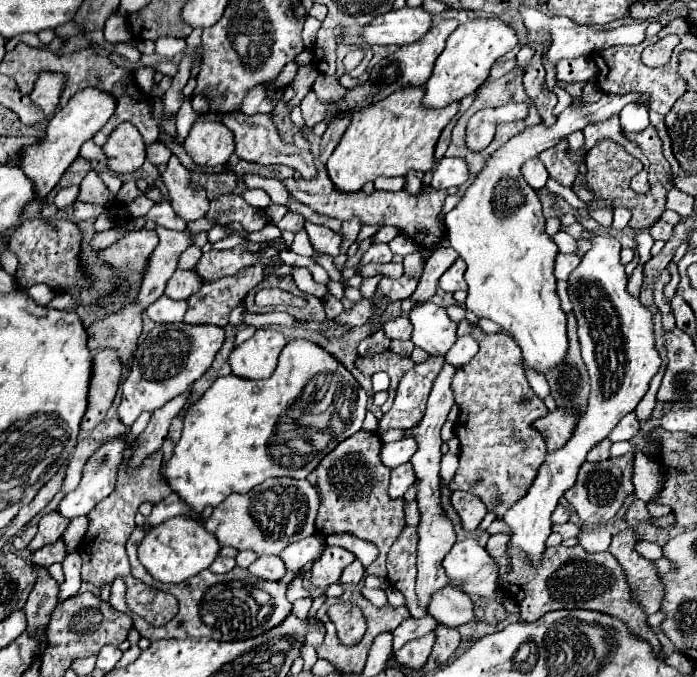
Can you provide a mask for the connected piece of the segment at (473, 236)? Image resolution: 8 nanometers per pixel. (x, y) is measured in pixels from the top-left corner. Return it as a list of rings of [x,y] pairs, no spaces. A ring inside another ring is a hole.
[[[639,92],[603,94],[599,102],[589,104],[581,100],[579,106],[567,106],[553,126],[537,124],[521,130],[489,156],[485,170],[477,174],[459,204],[445,216],[451,248],[467,264],[469,290],[463,308],[509,330],[523,352],[523,364],[533,366],[541,374],[559,364],[567,354],[567,318],[555,294],[553,266],[557,246],[545,232],[541,200],[523,180],[521,166],[527,158],[535,158],[567,134],[617,116],[625,104],[645,104],[649,108],[649,96]]]

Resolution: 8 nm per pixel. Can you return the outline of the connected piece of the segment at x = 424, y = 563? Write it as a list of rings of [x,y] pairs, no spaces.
[[[443,364],[443,370],[439,372],[433,390],[429,394],[429,402],[427,402],[427,410],[423,420],[413,428],[413,436],[417,440],[417,452],[411,456],[411,464],[415,470],[415,478],[417,478],[417,504],[419,504],[419,514],[421,514],[421,522],[417,528],[417,596],[419,596],[419,604],[427,608],[429,598],[433,592],[437,592],[439,588],[447,586],[450,580],[441,566],[443,558],[447,556],[447,552],[451,550],[451,546],[455,544],[455,532],[453,532],[453,524],[451,520],[443,514],[441,508],[441,488],[439,488],[439,462],[441,462],[441,428],[447,420],[447,414],[451,410],[451,406],[455,404],[453,400],[453,390],[451,390],[451,378],[455,374],[455,368],[449,364]]]

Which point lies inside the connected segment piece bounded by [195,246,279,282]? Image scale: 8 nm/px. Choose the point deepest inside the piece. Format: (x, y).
(217, 263)

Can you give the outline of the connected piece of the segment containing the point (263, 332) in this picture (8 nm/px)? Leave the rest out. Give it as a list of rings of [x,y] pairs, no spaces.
[[[261,328],[253,338],[235,346],[229,366],[235,376],[245,380],[269,378],[277,366],[277,358],[285,346],[285,336],[273,328]]]

